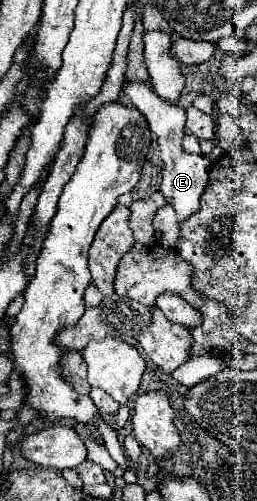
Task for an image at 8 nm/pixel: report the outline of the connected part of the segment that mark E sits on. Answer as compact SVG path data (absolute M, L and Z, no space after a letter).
M126 82L124 84L124 94L130 98L132 106L136 106L148 120L152 134L156 136L156 142L160 146L160 158L164 160L164 170L162 170L162 184L160 190L166 196L166 206L160 208L154 216L154 230L156 238L164 248L174 248L178 242L178 230L180 230L180 220L188 218L192 212L200 208L200 196L206 190L208 184L209 168L212 162L204 154L184 154L182 150L182 138L184 138L184 124L186 124L186 112L176 105L166 103L156 92L152 92L150 86L144 82Z

